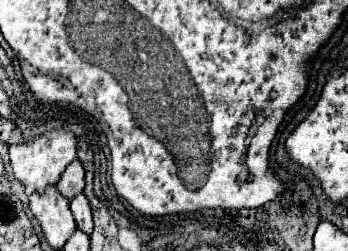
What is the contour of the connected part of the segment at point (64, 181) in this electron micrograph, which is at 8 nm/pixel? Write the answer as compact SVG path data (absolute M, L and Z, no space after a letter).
M78 158L72 164L68 164L66 172L62 172L56 186L60 192L64 192L62 196L66 196L66 198L74 198L78 192L84 190L84 168Z

